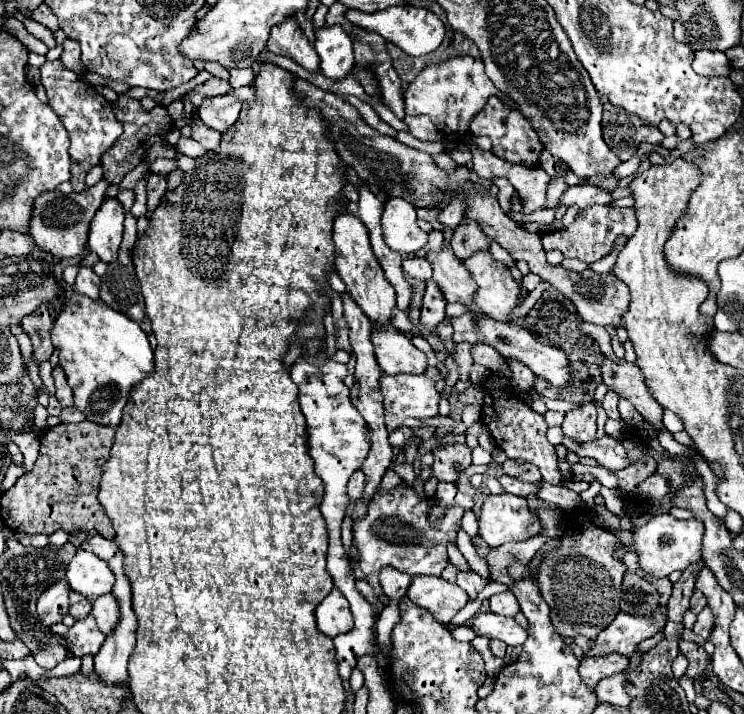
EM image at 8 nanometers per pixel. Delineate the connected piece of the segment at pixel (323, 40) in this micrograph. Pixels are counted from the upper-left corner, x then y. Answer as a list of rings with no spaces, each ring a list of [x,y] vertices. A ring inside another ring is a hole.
[[[340,25],[322,27],[316,31],[316,53],[320,55],[320,69],[326,77],[338,81],[354,67],[352,39]]]

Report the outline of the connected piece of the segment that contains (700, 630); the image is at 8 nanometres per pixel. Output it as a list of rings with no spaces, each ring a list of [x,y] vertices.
[[[704,607],[704,609],[698,613],[698,619],[696,619],[692,631],[694,631],[696,635],[700,635],[702,639],[708,639],[708,637],[710,637],[710,631],[712,631],[712,613],[710,613],[708,607]]]

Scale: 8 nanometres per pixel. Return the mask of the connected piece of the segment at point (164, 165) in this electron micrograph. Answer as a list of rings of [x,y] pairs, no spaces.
[[[158,158],[150,164],[149,170],[152,173],[167,176],[176,167],[177,163],[175,159]]]

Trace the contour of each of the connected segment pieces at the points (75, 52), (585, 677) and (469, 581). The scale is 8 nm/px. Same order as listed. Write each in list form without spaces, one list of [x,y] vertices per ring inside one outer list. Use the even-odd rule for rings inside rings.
[[[66,39],[66,41],[62,43],[62,47],[64,47],[64,51],[62,51],[62,55],[60,55],[60,61],[62,61],[68,69],[72,69],[74,73],[82,73],[82,71],[84,71],[84,65],[82,65],[82,61],[80,61],[80,45],[76,45],[76,41]]]
[[[616,653],[608,657],[584,657],[580,663],[580,677],[590,689],[596,689],[596,683],[614,673],[622,673],[628,667],[628,663],[628,657]]]
[[[466,569],[466,571],[458,571],[458,579],[456,583],[470,595],[470,599],[474,599],[490,581],[484,579],[482,575],[478,575],[476,571],[472,569]]]

